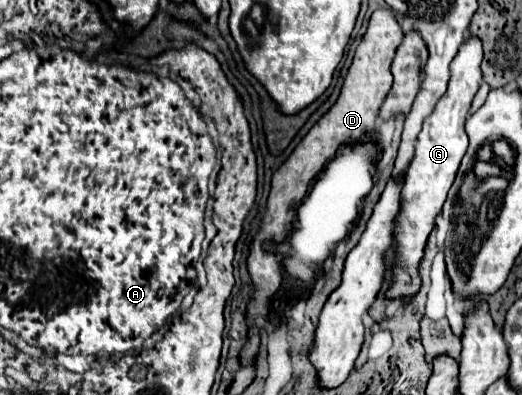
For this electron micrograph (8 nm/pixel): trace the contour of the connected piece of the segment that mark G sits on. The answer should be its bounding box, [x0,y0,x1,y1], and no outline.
[386,35,482,299]

